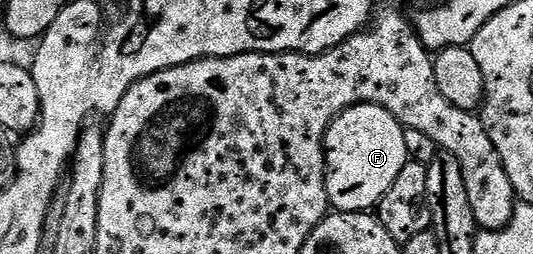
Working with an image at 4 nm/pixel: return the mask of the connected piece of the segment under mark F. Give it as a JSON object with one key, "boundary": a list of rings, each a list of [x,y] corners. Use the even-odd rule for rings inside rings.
{"boundary":[[[354,105],[345,109],[326,132],[326,190],[331,206],[340,213],[364,213],[373,210],[396,175],[406,165],[408,147],[404,147],[404,126],[379,105]]]}

